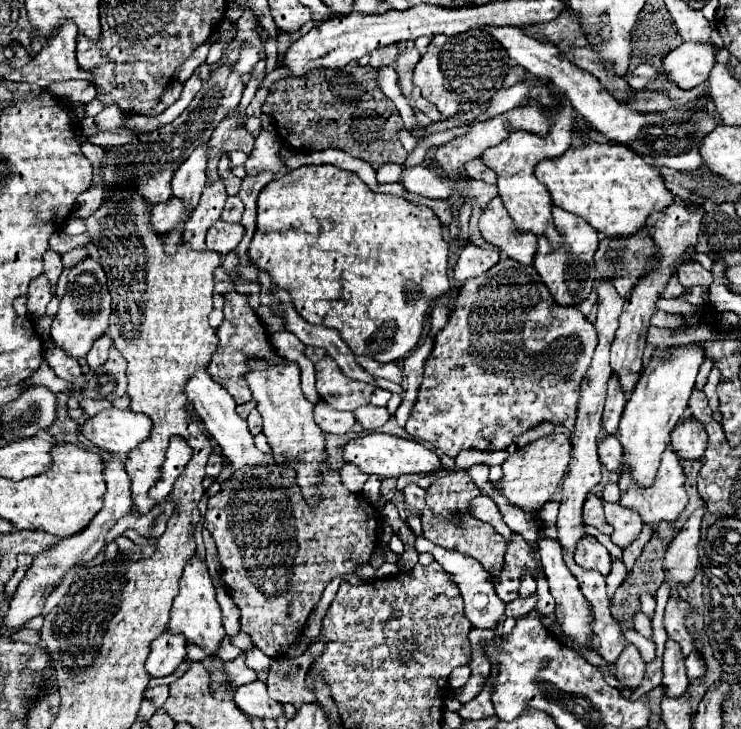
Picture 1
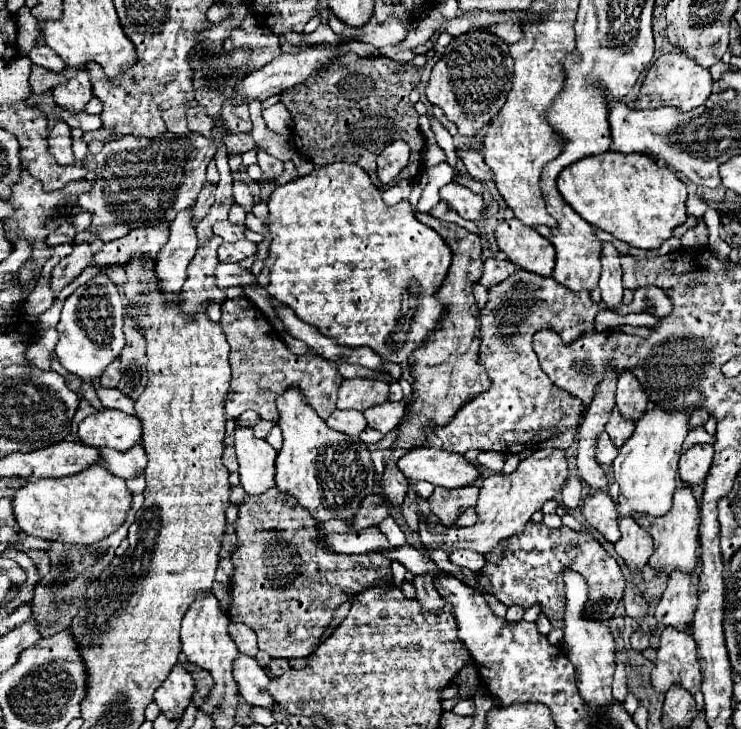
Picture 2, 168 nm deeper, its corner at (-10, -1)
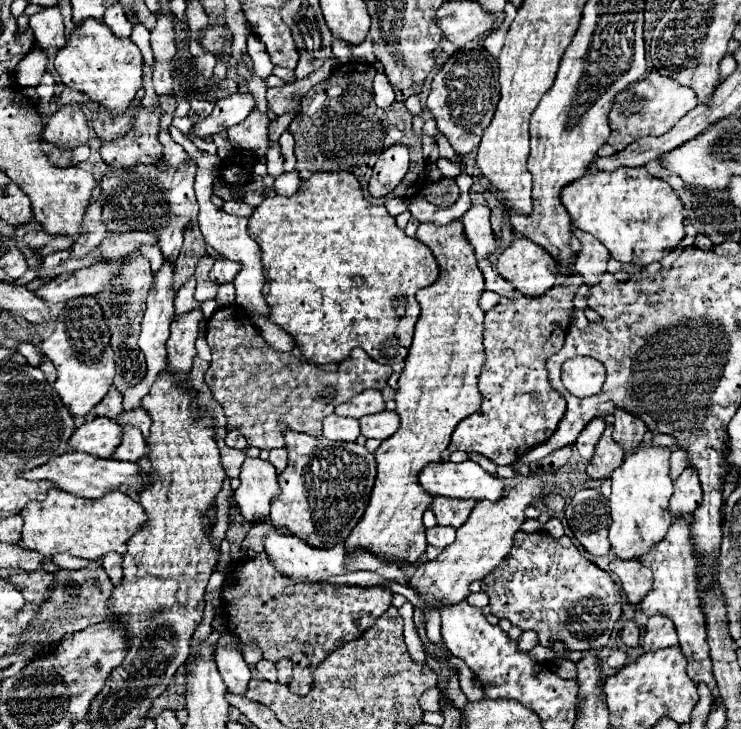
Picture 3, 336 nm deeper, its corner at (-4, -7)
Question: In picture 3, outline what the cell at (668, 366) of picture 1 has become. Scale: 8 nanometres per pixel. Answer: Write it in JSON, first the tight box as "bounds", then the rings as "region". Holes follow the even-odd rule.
{"bounds":[610,440,672,558],"region":[[[652,440],[640,442],[640,448],[624,458],[624,462],[610,474],[610,544],[618,558],[640,558],[652,544],[666,536],[672,524],[668,500],[672,496],[670,478],[670,448],[654,446]]]}

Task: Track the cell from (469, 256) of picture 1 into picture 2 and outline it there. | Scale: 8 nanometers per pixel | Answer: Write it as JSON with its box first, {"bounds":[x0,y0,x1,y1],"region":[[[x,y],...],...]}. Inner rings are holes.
{"bounds":[480,258,516,288],"region":[[[486,258],[484,262],[484,274],[482,274],[482,280],[480,284],[484,288],[490,288],[490,286],[496,286],[500,282],[504,282],[508,276],[512,276],[516,272],[516,266],[508,260],[494,260],[494,258]]]}

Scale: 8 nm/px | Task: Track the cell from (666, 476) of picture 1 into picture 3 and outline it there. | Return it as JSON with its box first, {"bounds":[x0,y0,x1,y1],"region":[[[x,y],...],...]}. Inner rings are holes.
{"bounds":[640,516,720,704],"region":[[[676,516],[674,524],[668,528],[664,540],[660,544],[654,544],[652,552],[644,552],[640,556],[642,562],[650,564],[654,572],[654,584],[648,596],[642,600],[640,608],[652,616],[652,614],[664,614],[668,616],[678,632],[680,648],[684,656],[688,658],[688,676],[698,684],[704,682],[710,686],[712,694],[716,696],[716,704],[720,704],[716,680],[712,676],[712,662],[708,654],[706,644],[706,618],[700,608],[700,596],[698,596],[698,584],[696,584],[696,560],[692,556],[692,542],[690,542],[690,516]]]}

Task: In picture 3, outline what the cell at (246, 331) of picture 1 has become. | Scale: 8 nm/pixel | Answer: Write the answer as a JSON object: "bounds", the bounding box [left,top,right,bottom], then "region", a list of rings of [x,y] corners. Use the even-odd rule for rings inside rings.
{"bounds":[204,306,392,450],"region":[[[226,306],[214,312],[208,322],[206,340],[212,359],[204,381],[224,408],[228,430],[238,428],[246,436],[248,446],[256,448],[270,450],[284,446],[282,432],[286,428],[322,436],[322,420],[332,414],[338,404],[348,402],[368,388],[382,390],[392,374],[390,366],[372,360],[364,352],[352,354],[348,364],[338,364],[334,372],[300,362],[294,354],[276,352],[260,336],[252,318],[238,306]]]}

